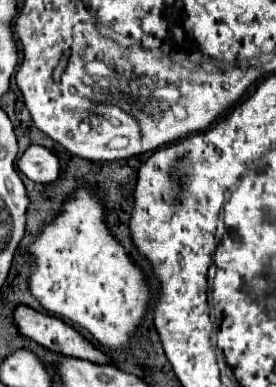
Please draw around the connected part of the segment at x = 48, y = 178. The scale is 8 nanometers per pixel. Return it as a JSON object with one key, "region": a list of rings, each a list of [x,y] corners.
{"region":[[[30,145],[24,155],[18,159],[18,169],[34,183],[50,185],[60,175],[58,157],[40,145]]]}

